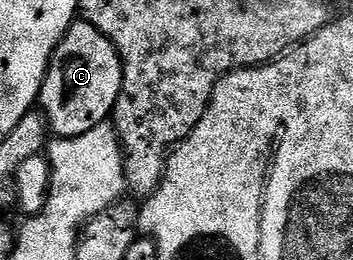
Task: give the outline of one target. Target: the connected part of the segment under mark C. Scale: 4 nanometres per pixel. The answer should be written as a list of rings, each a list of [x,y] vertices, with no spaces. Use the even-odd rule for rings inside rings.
[[[73,21],[54,51],[40,92],[38,105],[49,130],[57,138],[77,137],[86,135],[90,127],[105,124],[111,118],[112,108],[122,91],[123,74],[124,63],[110,39],[88,21]]]

